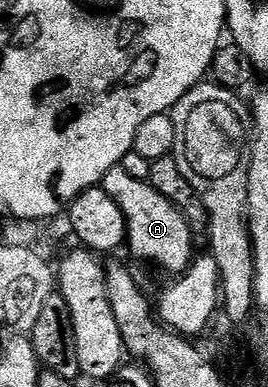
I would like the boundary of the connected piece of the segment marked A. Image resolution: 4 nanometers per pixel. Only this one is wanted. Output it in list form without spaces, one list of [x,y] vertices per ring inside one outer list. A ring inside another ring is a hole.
[[[121,166],[111,168],[101,181],[102,190],[119,204],[119,212],[125,217],[125,233],[127,235],[127,250],[145,262],[154,262],[162,266],[169,276],[180,276],[189,268],[195,257],[193,242],[195,235],[187,224],[183,212],[171,204],[165,196],[159,196],[148,181],[137,180]]]

